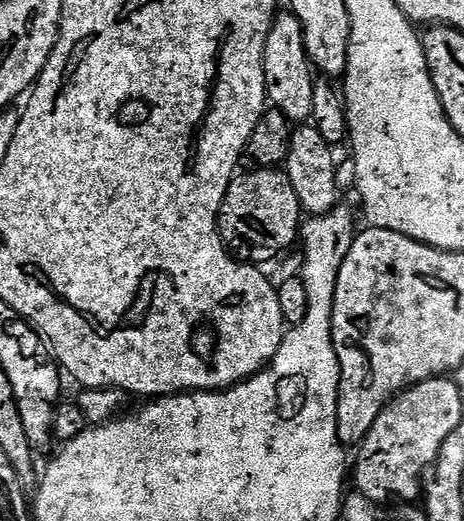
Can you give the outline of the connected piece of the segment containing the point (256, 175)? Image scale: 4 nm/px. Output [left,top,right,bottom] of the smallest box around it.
[219,167,305,258]

